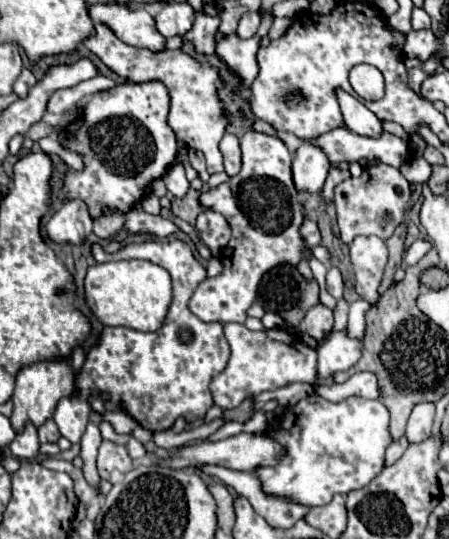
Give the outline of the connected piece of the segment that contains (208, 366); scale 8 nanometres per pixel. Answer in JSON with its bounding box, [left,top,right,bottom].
[76,240,230,432]

